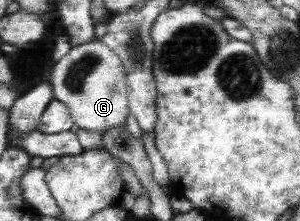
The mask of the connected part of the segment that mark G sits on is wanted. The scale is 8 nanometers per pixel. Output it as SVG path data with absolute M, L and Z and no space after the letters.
M99 38L72 48L61 58L51 72L50 85L54 98L69 109L71 118L79 128L89 132L123 132L129 110L127 83L119 56L107 48Z

